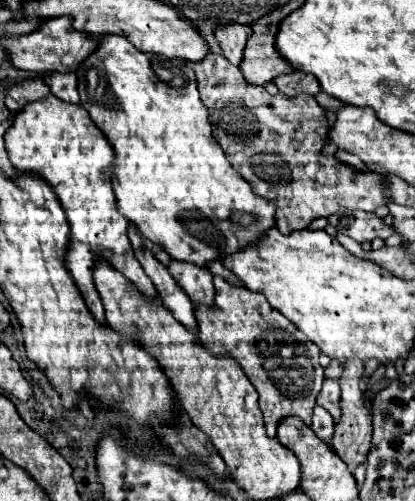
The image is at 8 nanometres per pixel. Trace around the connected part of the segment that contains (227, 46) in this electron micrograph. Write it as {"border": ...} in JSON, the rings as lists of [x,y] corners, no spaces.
{"border":[[[222,24],[216,30],[216,38],[220,42],[220,48],[224,52],[224,56],[232,62],[232,64],[240,64],[242,60],[242,50],[246,44],[246,38],[250,36],[250,26],[244,24]]]}

